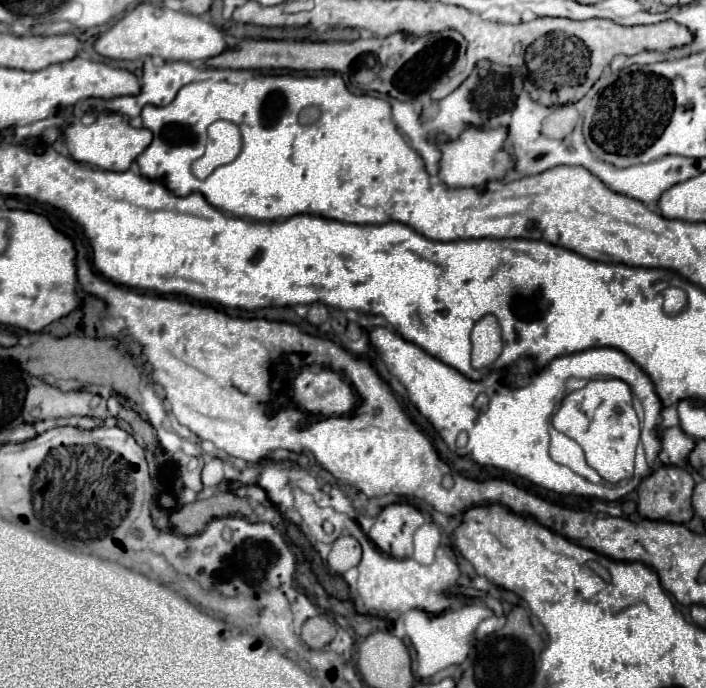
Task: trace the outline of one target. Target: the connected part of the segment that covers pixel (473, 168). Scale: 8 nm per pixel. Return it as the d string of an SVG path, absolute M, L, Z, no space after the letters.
M468 128L458 140L442 142L442 160L440 160L440 178L450 188L474 186L482 188L490 180L502 180L506 170L510 168L510 156L504 148L506 130L476 130Z

